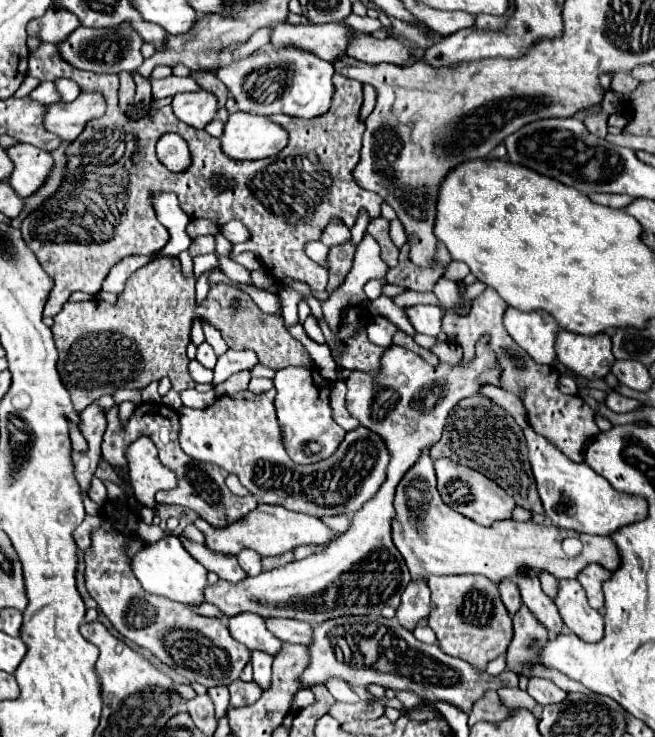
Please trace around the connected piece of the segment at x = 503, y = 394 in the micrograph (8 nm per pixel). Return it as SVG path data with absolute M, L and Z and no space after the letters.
M485 383L485 385L479 387L479 395L487 397L493 403L497 403L499 407L503 407L517 421L517 425L521 429L525 429L529 425L527 423L527 411L525 411L525 407L523 407L523 403L521 403L521 399L517 395L505 391L505 389L497 387L497 385L489 385L489 383Z

